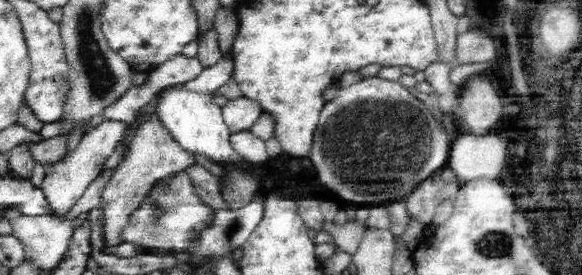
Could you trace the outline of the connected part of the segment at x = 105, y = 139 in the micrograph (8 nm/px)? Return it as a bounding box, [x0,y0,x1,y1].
[41,120,129,217]

